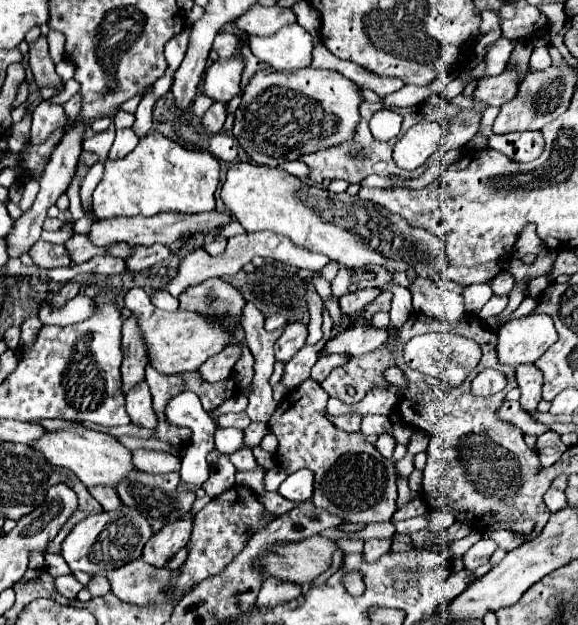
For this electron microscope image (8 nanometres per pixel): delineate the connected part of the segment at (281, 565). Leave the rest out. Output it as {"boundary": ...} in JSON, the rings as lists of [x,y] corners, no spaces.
{"boundary":[[[313,535],[297,543],[277,545],[275,551],[269,551],[269,555],[263,557],[261,565],[265,577],[279,577],[303,585],[311,583],[331,567],[331,557],[337,549],[335,541]]]}

